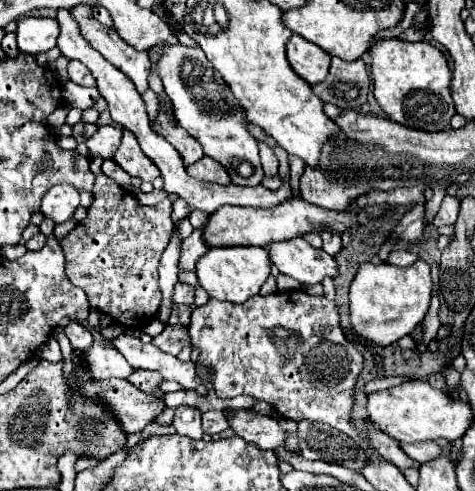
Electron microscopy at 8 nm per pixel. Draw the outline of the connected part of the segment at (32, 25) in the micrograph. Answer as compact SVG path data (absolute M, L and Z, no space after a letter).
M25 16L17 24L17 46L25 54L47 52L59 38L59 22L55 22L55 18Z

